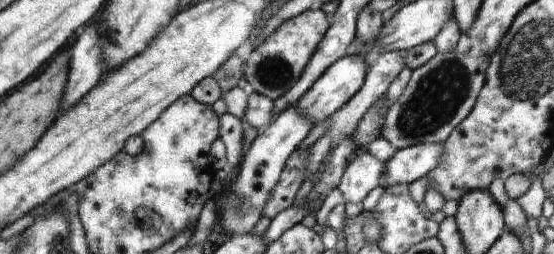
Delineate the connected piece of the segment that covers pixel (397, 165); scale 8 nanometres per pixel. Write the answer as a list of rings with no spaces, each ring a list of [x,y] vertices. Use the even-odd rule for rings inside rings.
[[[417,144],[397,150],[386,161],[382,184],[389,186],[403,184],[408,186],[416,179],[425,177],[440,162],[443,144]]]

